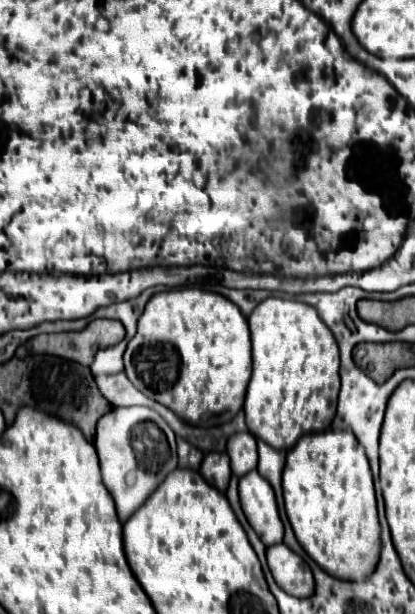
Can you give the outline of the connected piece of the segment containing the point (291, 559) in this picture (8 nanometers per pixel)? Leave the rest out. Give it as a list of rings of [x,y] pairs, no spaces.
[[[285,543],[267,547],[267,563],[277,585],[295,597],[311,597],[315,583],[309,565]]]

